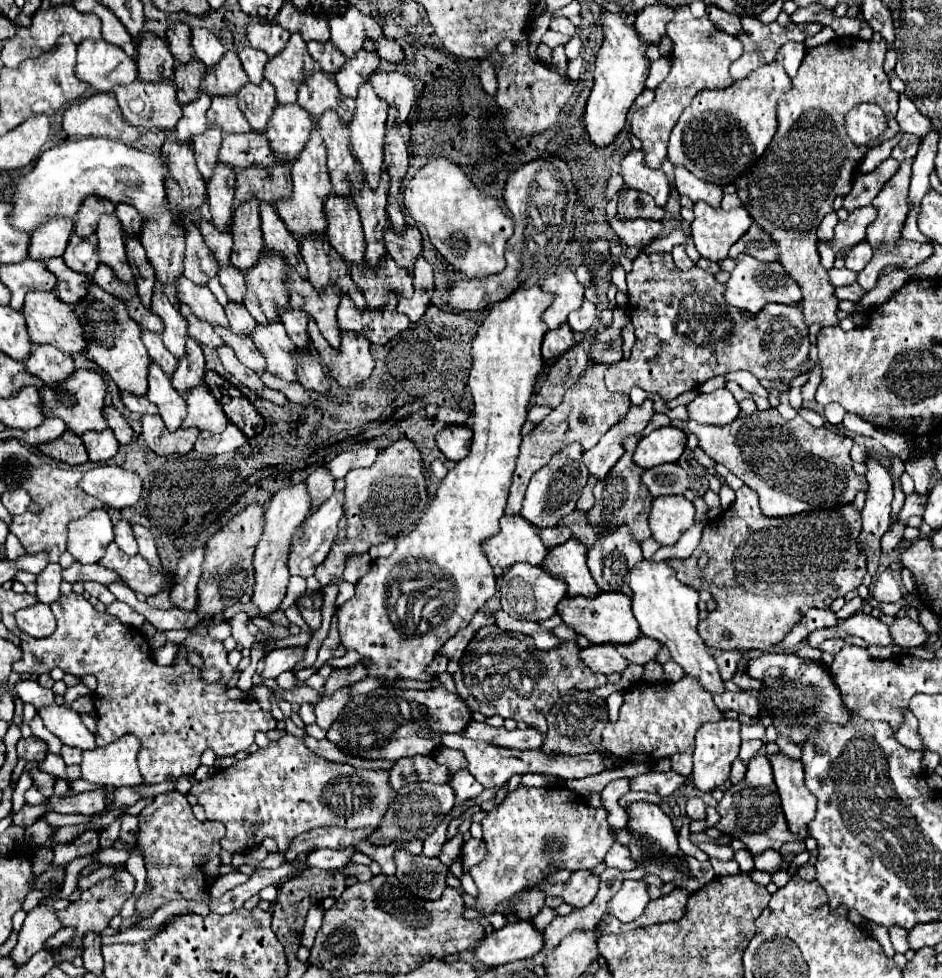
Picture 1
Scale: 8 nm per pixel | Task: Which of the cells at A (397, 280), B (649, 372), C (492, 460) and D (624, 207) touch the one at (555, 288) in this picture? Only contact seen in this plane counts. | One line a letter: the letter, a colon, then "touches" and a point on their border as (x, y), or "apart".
A: apart
B: apart
C: touches (547, 306)
D: apart

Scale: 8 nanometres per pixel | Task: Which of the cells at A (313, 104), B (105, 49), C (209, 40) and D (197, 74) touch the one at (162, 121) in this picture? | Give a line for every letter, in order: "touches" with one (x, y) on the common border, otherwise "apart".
A: apart
B: touches (123, 84)
C: apart
D: touches (176, 95)

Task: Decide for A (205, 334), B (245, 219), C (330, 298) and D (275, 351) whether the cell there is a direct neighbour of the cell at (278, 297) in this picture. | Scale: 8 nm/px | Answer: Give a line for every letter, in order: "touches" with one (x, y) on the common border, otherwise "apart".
A: apart
B: touches (255, 262)
C: touches (286, 286)
D: touches (269, 323)

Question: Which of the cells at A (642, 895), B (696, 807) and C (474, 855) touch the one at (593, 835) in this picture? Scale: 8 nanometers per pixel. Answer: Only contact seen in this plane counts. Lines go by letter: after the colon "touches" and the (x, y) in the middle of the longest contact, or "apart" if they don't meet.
A: apart
B: apart
C: touches (484, 855)

